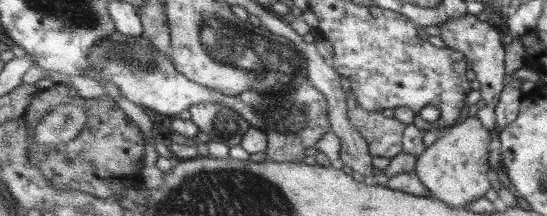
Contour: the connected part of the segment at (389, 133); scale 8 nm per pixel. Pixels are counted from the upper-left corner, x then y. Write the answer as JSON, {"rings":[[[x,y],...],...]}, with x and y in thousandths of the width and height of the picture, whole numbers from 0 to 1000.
{"rings":[[[642,421],[631,431],[636,560],[669,653],[675,713],[684,727],[724,727],[737,699],[739,579],[728,551],[706,551],[695,519],[662,500]]]}

